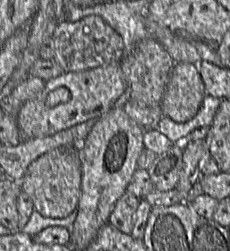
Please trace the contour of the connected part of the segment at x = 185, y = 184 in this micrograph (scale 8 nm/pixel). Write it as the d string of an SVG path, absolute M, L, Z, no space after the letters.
M198 139L188 143L183 152L183 169L175 189L181 194L189 192L202 175L202 166L206 158L212 158L209 154L205 139Z

